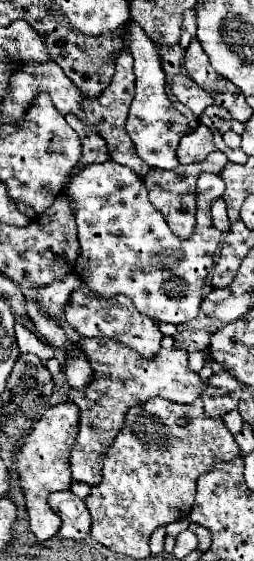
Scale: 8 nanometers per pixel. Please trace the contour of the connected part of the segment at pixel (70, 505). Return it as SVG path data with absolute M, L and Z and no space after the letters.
M54 492L48 498L54 512L62 518L62 528L58 532L60 538L84 540L90 532L90 512L86 504L74 496L72 492Z

